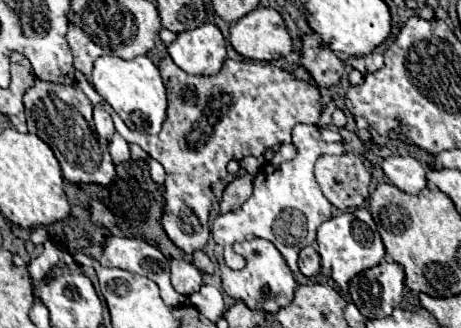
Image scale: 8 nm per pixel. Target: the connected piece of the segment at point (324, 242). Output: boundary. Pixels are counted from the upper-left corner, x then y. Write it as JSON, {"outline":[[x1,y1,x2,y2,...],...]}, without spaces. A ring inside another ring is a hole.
{"outline":[[355,208,349,212,341,212,325,220,317,230,317,252,321,256,323,268,331,270,331,278,339,284,339,288,349,294,349,284,353,276,377,266,385,258,385,246,377,232,377,226,371,218,371,212,365,208]]}

